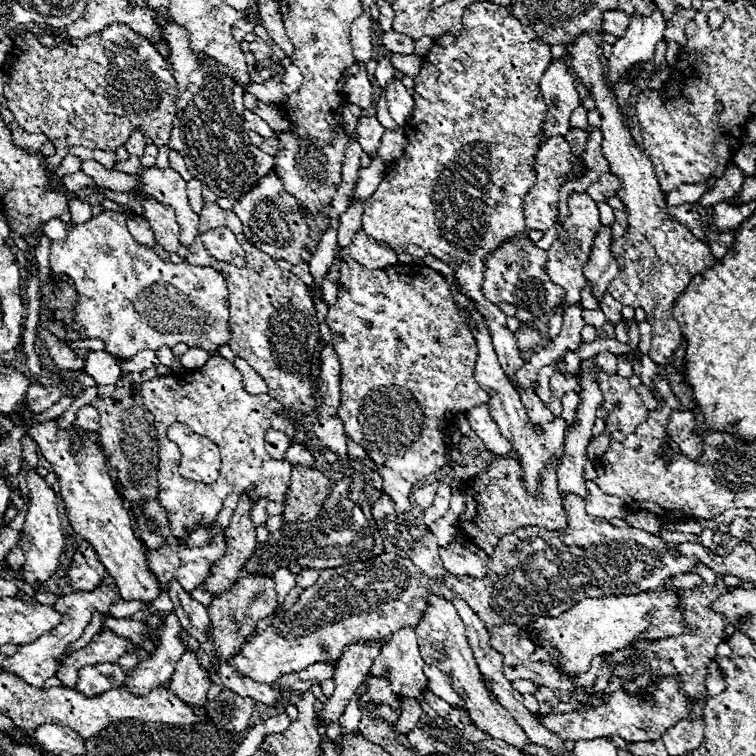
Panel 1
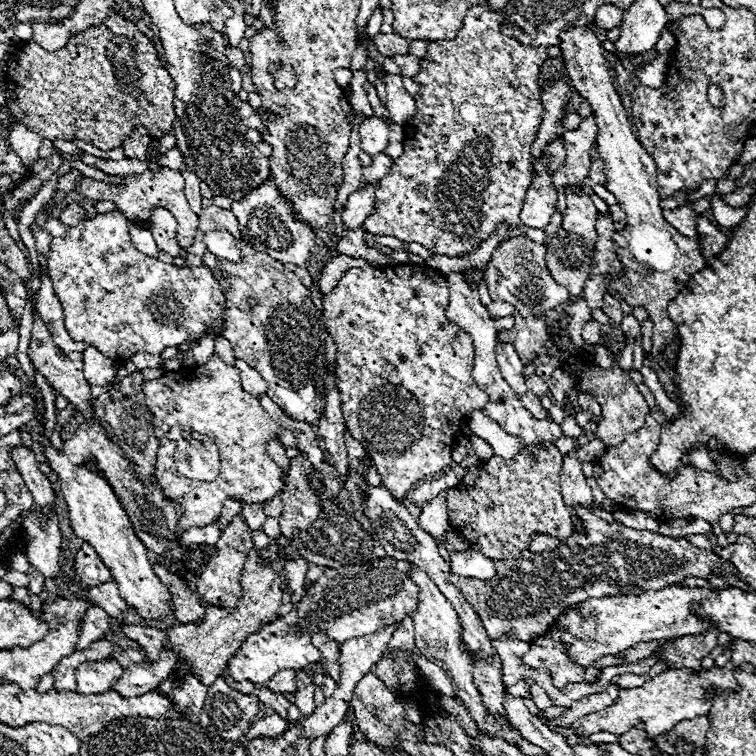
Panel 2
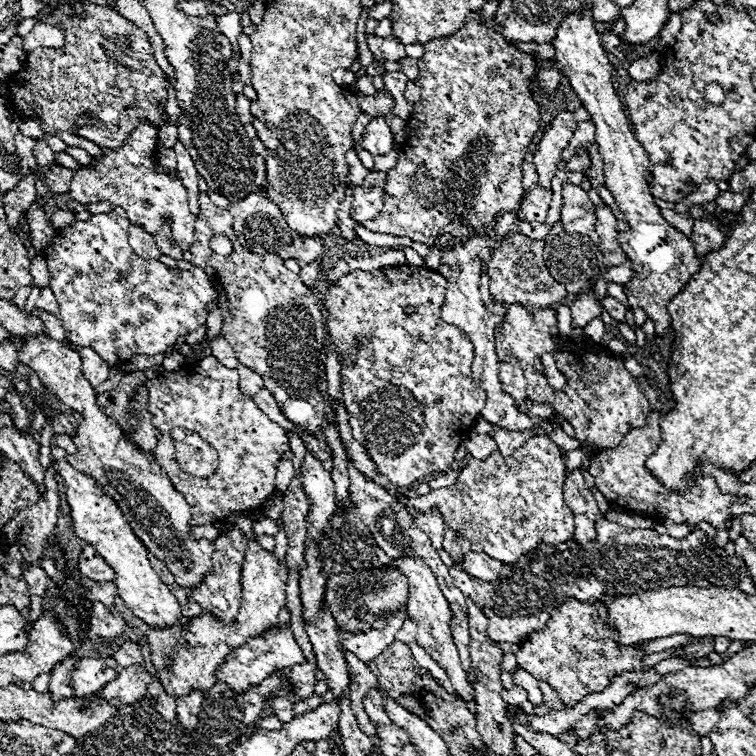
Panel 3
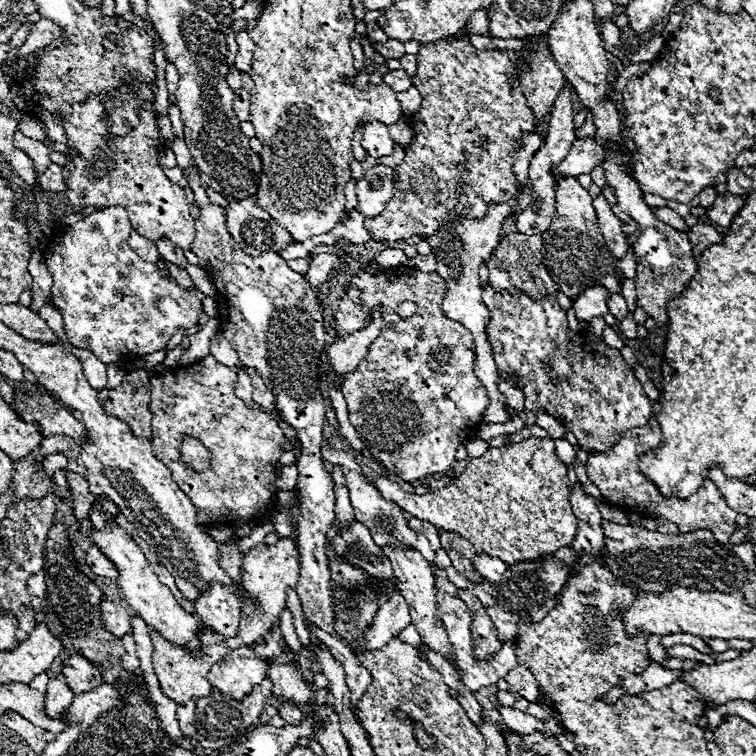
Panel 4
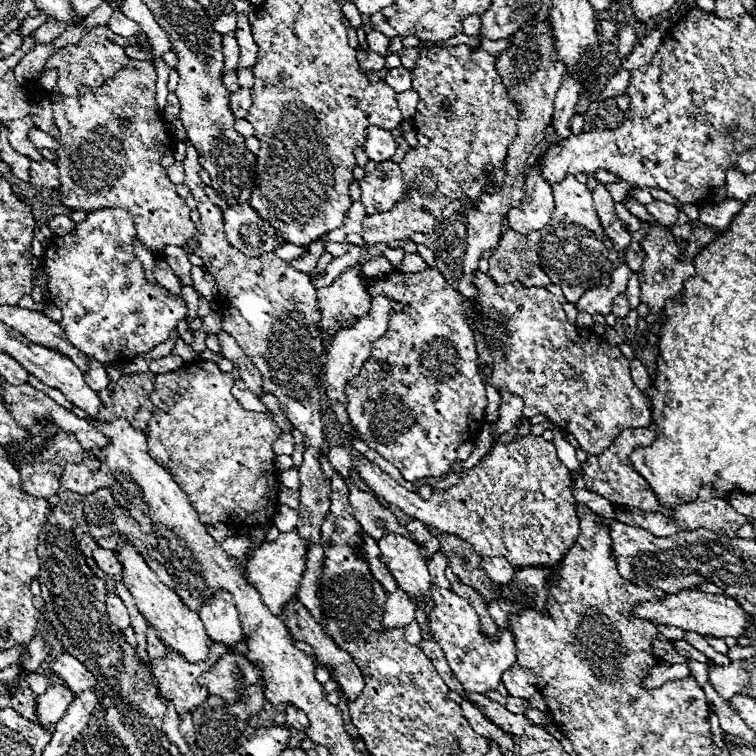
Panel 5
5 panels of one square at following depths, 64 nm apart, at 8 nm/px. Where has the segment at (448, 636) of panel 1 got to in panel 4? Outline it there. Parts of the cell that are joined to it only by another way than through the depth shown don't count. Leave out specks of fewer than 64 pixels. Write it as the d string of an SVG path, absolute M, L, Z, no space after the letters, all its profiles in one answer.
M386 546L382 550L392 562L394 578L398 578L398 588L402 590L402 596L406 598L406 604L410 606L410 618L412 618L412 624L416 624L416 628L420 632L422 646L430 648L436 654L442 654L452 664L454 650L450 648L450 640L448 640L448 634L444 630L442 620L436 616L438 598L436 598L436 582L434 582L434 574L430 570L430 564L416 550L408 550L408 548L400 548L400 546L396 546L396 548Z

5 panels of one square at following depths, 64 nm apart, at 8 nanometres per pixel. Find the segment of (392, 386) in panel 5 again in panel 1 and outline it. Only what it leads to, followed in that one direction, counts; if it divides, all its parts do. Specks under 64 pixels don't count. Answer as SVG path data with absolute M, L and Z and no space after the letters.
M346 260L340 272L344 292L338 294L336 306L326 314L332 344L342 366L338 418L342 420L344 434L360 444L374 460L384 480L384 492L394 502L398 514L406 514L412 526L416 526L410 502L412 486L446 466L446 442L444 434L438 432L440 420L450 412L466 414L490 398L474 378L478 346L466 324L466 312L456 308L446 280L436 270L416 262L366 270L358 262Z

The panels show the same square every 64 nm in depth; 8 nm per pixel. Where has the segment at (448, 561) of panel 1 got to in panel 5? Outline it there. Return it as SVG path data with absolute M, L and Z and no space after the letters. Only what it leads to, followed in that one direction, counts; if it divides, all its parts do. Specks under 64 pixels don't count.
M502 556L482 558L482 568L486 568L486 574L490 576L490 580L498 582L498 584L510 582L510 578L514 574L514 566L506 558L502 558Z

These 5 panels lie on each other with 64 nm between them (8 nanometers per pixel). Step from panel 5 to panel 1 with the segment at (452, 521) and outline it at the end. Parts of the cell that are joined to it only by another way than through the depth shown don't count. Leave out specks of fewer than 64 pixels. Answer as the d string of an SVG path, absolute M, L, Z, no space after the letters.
M498 460L492 464L490 470L472 476L472 480L464 482L464 492L466 492L466 508L464 514L460 516L460 526L464 530L464 534L468 538L472 538L472 542L476 546L480 546L480 550L490 556L494 552L494 544L506 536L506 534L514 534L516 528L524 528L524 526L544 526L546 530L558 530L564 528L566 522L566 512L562 508L562 500L560 500L560 490L558 490L558 482L556 482L556 470L550 464L546 468L546 472L542 472L544 480L542 480L542 488L540 494L530 498L526 494L524 482L522 482L522 466L514 460Z

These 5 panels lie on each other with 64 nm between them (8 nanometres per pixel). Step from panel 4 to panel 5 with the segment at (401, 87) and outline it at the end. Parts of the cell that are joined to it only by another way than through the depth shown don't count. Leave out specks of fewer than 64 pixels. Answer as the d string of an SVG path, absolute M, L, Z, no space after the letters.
M400 66L400 68L388 70L388 74L384 76L384 82L386 82L390 88L394 88L396 92L406 92L406 90L412 88L410 78L412 78L412 74L410 74L404 66Z

